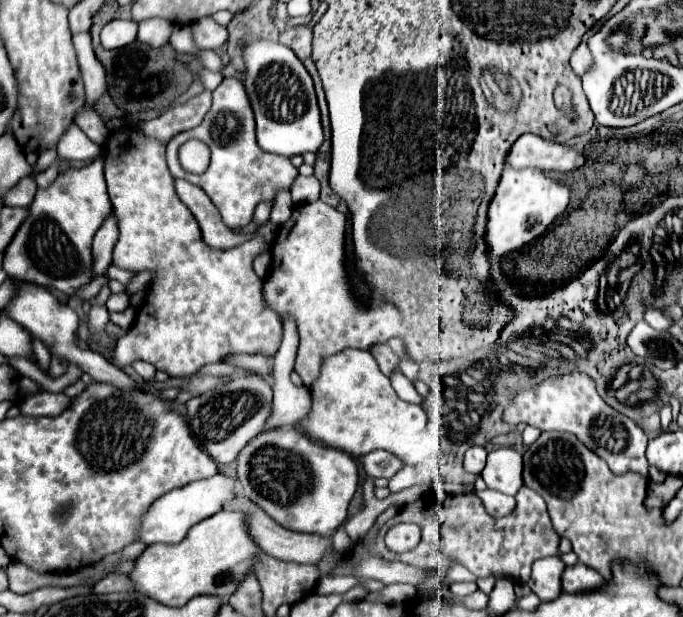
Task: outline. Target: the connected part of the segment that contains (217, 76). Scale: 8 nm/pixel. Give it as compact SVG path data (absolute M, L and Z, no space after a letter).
M202 68L200 72L198 72L198 78L200 78L200 82L202 82L202 86L205 89L213 91L216 89L216 86L222 82L222 74L220 72L212 72L212 70L206 70L206 68Z

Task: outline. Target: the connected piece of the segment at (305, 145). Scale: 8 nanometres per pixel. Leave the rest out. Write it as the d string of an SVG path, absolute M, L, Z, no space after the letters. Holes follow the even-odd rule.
M252 42L244 48L246 62L246 92L256 116L258 146L264 152L280 156L296 156L304 152L316 152L324 142L324 130L320 122L320 108L310 74L296 54L280 42ZM280 84L282 88L276 88ZM266 88L266 92L260 92Z

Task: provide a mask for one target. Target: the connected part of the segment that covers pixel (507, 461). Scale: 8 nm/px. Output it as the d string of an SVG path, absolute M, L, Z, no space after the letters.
M516 448L492 450L482 478L490 490L514 496L522 486L522 454Z

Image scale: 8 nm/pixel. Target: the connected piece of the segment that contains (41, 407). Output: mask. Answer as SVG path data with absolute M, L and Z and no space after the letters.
M36 392L32 396L28 396L28 400L20 402L20 412L26 416L56 416L60 414L64 408L68 408L70 398L60 394L52 394L52 392Z

